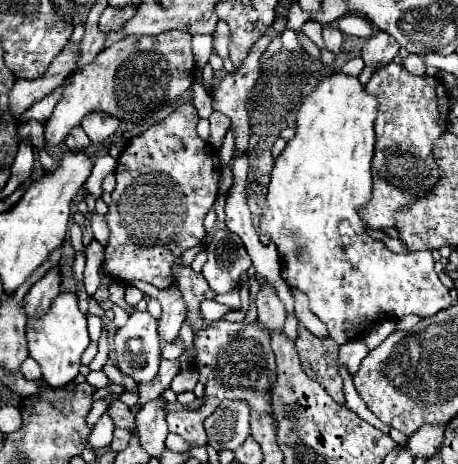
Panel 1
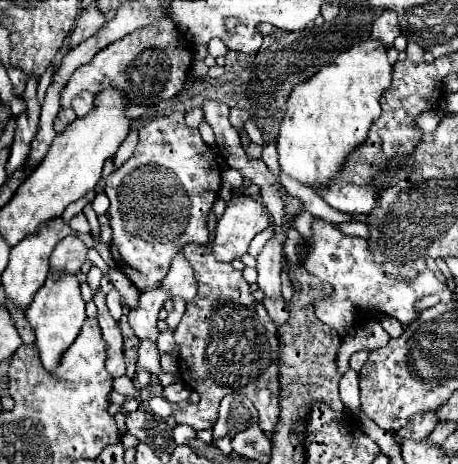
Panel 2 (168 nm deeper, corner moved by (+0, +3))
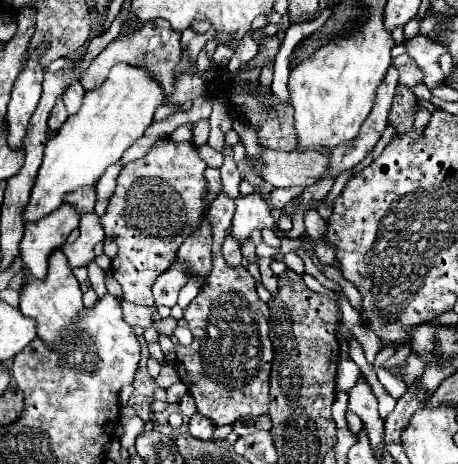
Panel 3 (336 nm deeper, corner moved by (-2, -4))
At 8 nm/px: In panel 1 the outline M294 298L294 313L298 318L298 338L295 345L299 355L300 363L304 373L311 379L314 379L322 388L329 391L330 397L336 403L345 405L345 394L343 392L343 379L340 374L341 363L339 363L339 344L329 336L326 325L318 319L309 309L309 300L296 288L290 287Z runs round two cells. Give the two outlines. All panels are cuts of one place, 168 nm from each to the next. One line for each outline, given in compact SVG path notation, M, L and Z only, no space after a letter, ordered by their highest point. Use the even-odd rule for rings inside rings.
M290 287L290 291L293 294L294 298L294 313L296 318L298 318L299 324L304 325L305 328L310 330L312 334L319 335L319 337L328 336L328 330L326 329L326 325L318 319L312 311L309 309L309 300L304 295L304 293L300 292L296 288Z
M298 325L295 345L304 373L329 391L336 403L345 405L343 379L340 374L339 344L331 336L314 335L304 325Z

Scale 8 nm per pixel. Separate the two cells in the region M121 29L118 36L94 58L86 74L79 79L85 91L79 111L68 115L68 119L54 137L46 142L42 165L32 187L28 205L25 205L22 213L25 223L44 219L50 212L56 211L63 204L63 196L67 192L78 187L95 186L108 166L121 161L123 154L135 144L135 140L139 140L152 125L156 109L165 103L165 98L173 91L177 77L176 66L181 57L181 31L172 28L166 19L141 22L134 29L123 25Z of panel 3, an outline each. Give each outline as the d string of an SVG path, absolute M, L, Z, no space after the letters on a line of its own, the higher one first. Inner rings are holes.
M166 19L141 22L134 29L123 25L121 29L118 36L94 58L90 67L87 68L86 74L79 79L84 91L99 88L104 83L104 80L106 80L114 65L126 63L131 66L145 68L151 78L160 82L166 97L171 95L177 77L176 66L178 66L181 57L181 31L176 31L175 28L172 28L172 25Z
M126 63L114 65L99 88L85 91L79 111L68 115L68 119L56 131L54 137L46 142L42 165L32 187L28 205L25 205L22 213L25 223L44 219L50 212L56 211L56 208L63 204L63 196L67 192L72 192L78 187L95 186L108 166L121 161L123 154L135 144L135 140L139 140L144 131L152 125L156 109L165 103L165 98L164 88L158 80L148 75L145 68Z

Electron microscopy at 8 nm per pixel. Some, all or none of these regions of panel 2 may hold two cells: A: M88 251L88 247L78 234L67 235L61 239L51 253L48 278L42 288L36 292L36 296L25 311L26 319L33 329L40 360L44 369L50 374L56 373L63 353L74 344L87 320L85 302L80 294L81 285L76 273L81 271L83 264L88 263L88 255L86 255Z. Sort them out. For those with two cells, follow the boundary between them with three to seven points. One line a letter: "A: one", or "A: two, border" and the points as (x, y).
A: two, border (50, 272), (57, 277), (63, 273), (75, 275)

